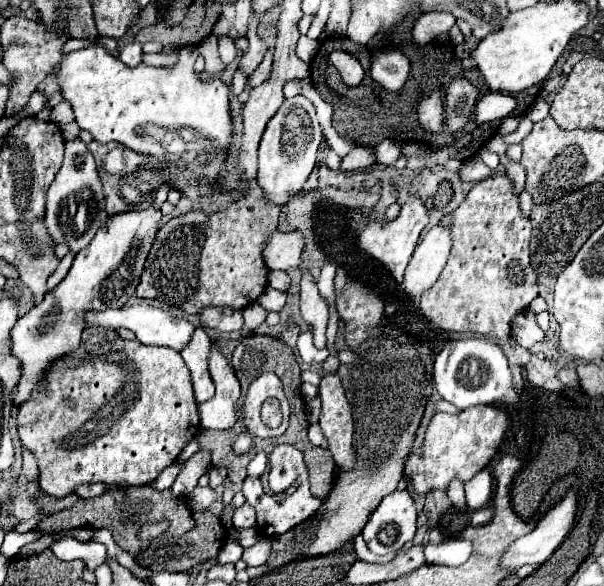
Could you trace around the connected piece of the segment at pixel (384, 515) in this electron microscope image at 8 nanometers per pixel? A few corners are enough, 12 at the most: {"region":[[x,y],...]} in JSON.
{"region":[[408,490],[384,496],[362,536],[370,552],[396,554],[416,534]]}

